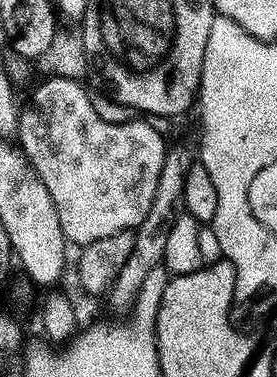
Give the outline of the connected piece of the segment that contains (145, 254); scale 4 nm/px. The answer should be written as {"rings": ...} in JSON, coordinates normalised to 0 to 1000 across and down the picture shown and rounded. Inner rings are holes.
{"rings":[[[628,379],[606,390],[603,416],[581,440],[581,472],[567,472],[567,515],[552,515],[552,546],[538,546],[538,568],[523,568],[523,589],[509,589],[502,602],[484,607],[480,674],[466,679],[466,695],[451,695],[451,706],[437,711],[437,727],[408,748],[401,772],[383,777],[379,796],[401,804],[408,825],[444,828],[444,833],[469,830],[473,820],[487,814],[487,793],[502,788],[509,756],[523,748],[538,716],[588,700],[610,621],[621,618],[639,578],[664,570],[675,549],[668,531],[675,464],[690,446],[708,443],[708,435],[711,403],[700,390]]]}

